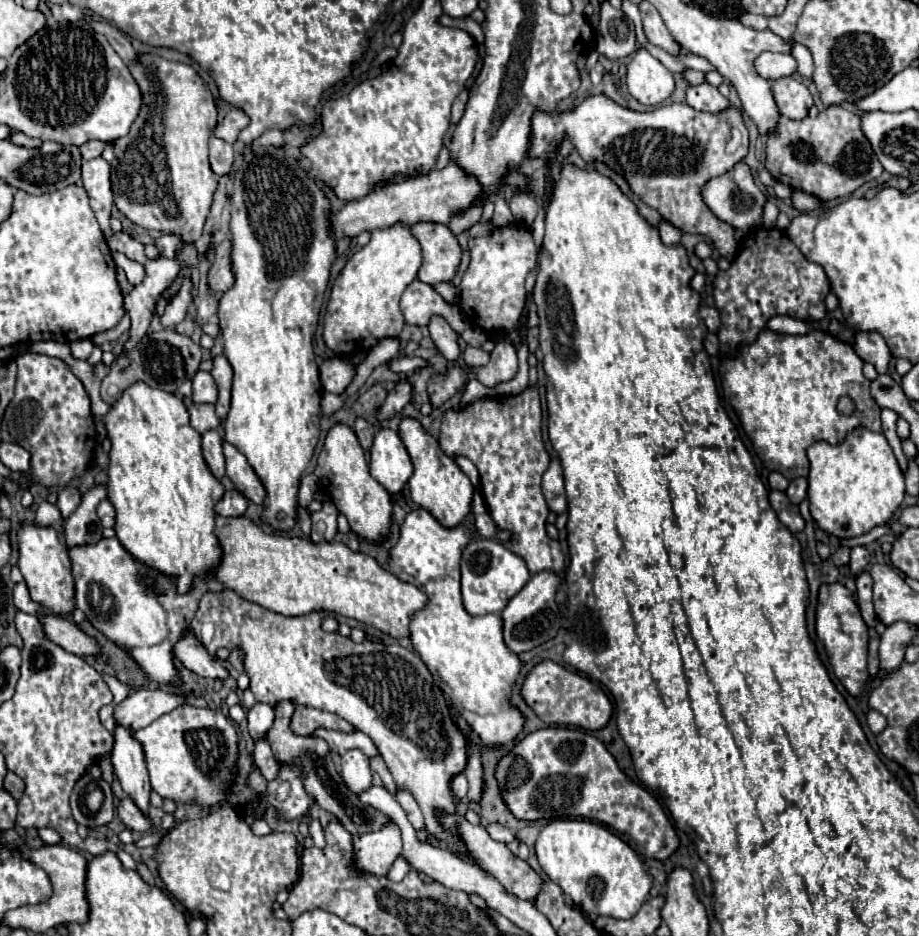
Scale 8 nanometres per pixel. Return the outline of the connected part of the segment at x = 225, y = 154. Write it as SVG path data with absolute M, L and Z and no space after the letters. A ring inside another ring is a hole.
M212 135L210 137L210 167L212 167L212 171L218 177L228 175L232 169L232 161L234 161L232 145Z

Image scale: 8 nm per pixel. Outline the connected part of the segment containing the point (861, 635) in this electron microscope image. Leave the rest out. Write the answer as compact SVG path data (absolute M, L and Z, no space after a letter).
M824 583L818 591L816 605L816 635L822 641L828 661L834 669L834 675L846 687L850 695L860 695L870 679L866 669L866 651L868 651L868 625L860 614L857 604L844 585L840 583Z

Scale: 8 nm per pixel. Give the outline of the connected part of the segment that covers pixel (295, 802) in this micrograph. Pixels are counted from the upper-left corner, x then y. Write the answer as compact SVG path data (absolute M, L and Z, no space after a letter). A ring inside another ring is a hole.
M288 765L280 767L278 779L268 783L268 803L278 809L282 819L300 819L308 811L308 807L312 805L312 797L304 791L302 777L296 767L288 767ZM284 781L290 783L290 791L288 791L288 797L284 801L280 801L280 799L276 799L276 789Z

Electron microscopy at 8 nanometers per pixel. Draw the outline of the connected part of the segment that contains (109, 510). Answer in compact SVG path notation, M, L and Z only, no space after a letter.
M104 499L98 505L98 517L100 517L104 527L112 527L116 523L116 509L114 509L114 505L108 499Z

